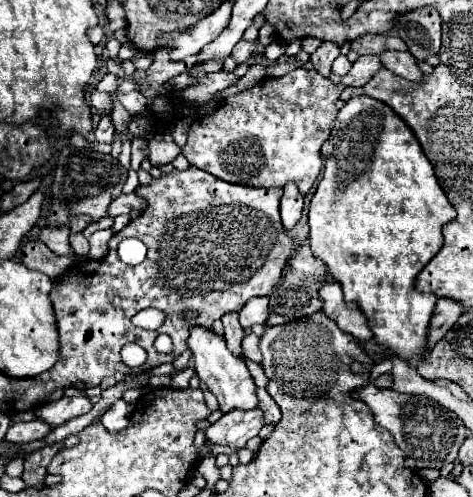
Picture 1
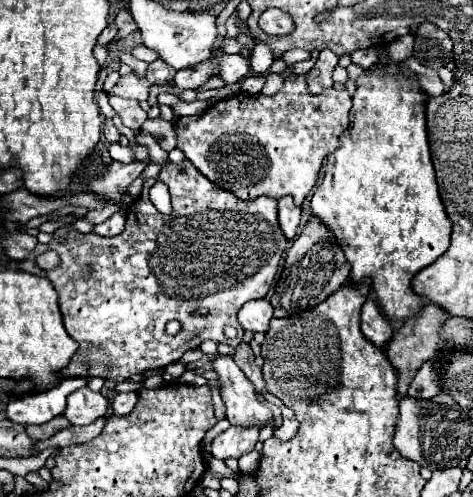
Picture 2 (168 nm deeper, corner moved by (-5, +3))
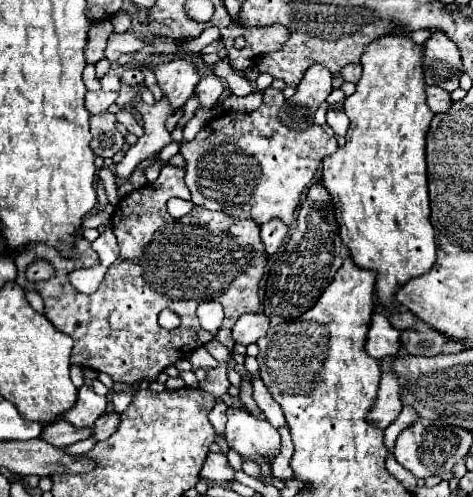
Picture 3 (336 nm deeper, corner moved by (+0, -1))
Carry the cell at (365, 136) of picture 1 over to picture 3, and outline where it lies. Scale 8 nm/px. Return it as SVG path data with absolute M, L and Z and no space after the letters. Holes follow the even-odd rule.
M391 34L391 36L381 36L379 40L371 42L363 56L361 56L361 66L363 66L363 74L359 78L359 82L355 84L355 94L347 96L345 98L345 114L349 116L351 124L349 124L349 130L345 134L345 146L341 146L335 154L327 156L323 160L323 188L329 190L329 196L333 200L333 206L335 206L335 220L339 222L339 234L341 234L341 240L343 244L347 246L347 250L351 252L351 260L359 266L359 268L367 268L367 270L377 270L377 282L375 282L375 294L381 302L383 308L393 308L393 296L397 292L397 288L419 276L419 274L425 274L429 272L435 262L437 262L437 242L435 242L435 230L431 226L431 210L429 210L429 193L428 193L428 176L427 176L427 164L425 164L425 134L429 130L429 124L431 124L431 118L433 118L433 112L431 108L427 106L427 100L425 100L425 80L423 80L423 70L421 70L421 56L423 56L423 46L417 46L411 42L409 36L399 36L399 34Z

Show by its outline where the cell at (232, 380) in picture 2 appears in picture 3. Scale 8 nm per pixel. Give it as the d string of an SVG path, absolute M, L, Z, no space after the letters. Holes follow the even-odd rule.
M227 408L225 438L229 448L255 462L271 460L279 452L279 432L267 422L253 418L243 408Z

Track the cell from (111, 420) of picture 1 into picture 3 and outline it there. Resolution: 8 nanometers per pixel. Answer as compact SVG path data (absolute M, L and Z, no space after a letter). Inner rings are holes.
M127 390L127 392L115 392L113 394L113 412L115 414L123 414L125 410L127 410L127 406L131 404L131 396L133 396L133 392L131 390Z

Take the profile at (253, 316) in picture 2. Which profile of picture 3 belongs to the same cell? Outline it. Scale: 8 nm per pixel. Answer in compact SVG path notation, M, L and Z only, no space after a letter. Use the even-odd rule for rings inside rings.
M263 312L241 314L233 326L233 338L237 344L249 346L263 338L269 330L269 318Z

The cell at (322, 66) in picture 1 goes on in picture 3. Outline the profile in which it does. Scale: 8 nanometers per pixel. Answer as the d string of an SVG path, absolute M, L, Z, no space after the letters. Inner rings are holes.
M323 64L311 66L303 80L297 86L293 98L285 102L279 116L283 122L295 130L305 130L313 124L313 116L317 108L331 94L331 72Z

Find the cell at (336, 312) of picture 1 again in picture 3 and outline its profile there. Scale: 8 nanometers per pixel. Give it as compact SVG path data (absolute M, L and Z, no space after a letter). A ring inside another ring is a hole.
M373 312L371 326L369 326L369 332L367 332L365 350L375 360L399 354L399 350L401 350L399 336L401 334L389 324L389 320L383 314Z

